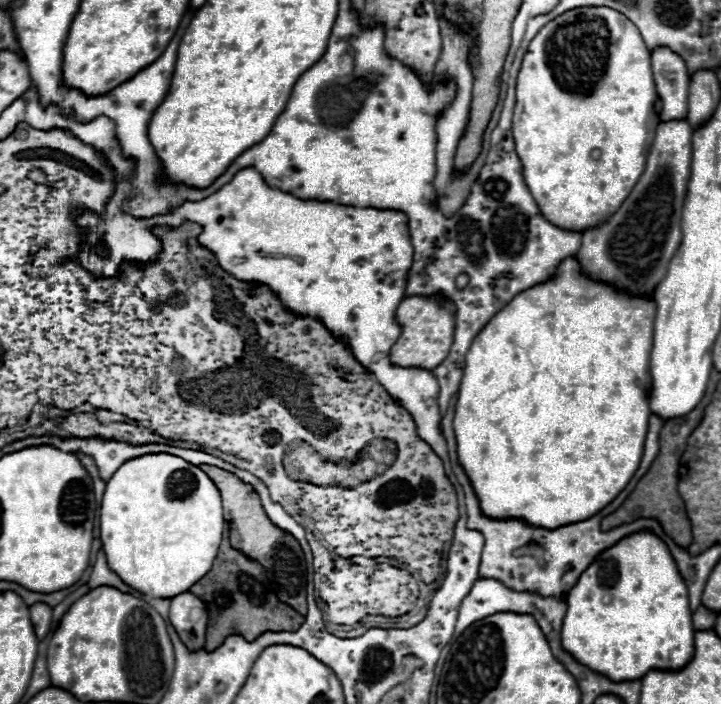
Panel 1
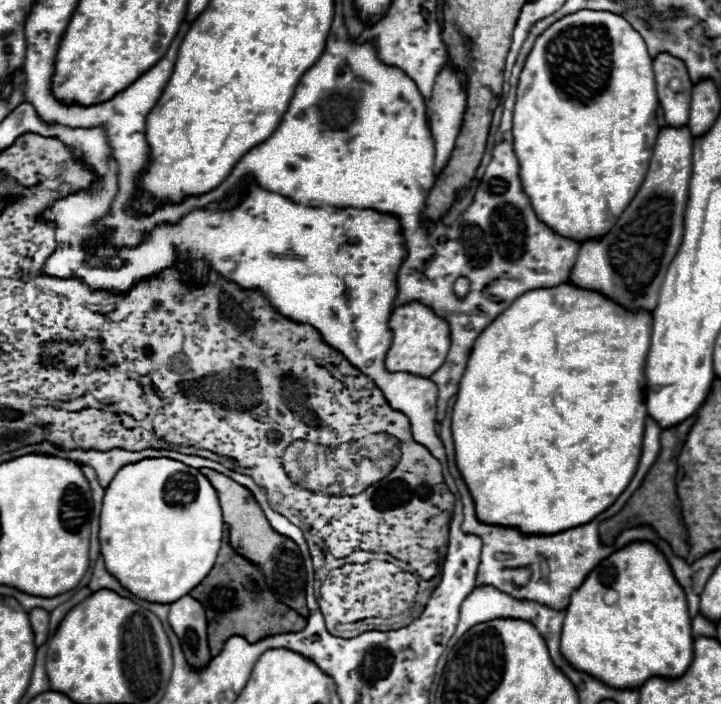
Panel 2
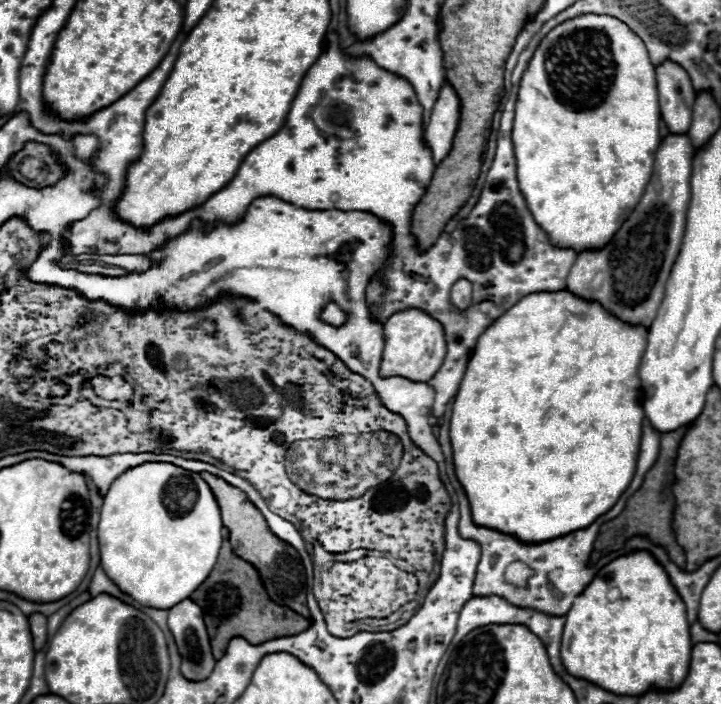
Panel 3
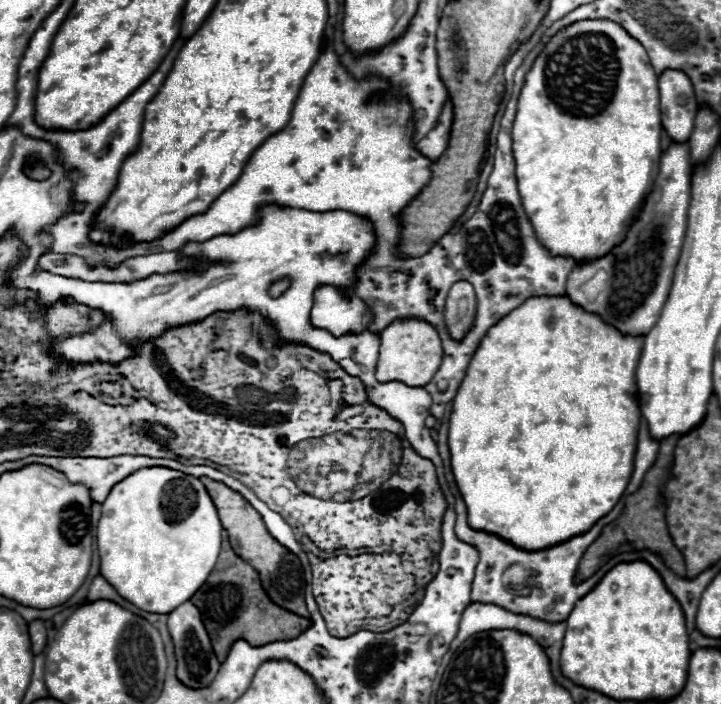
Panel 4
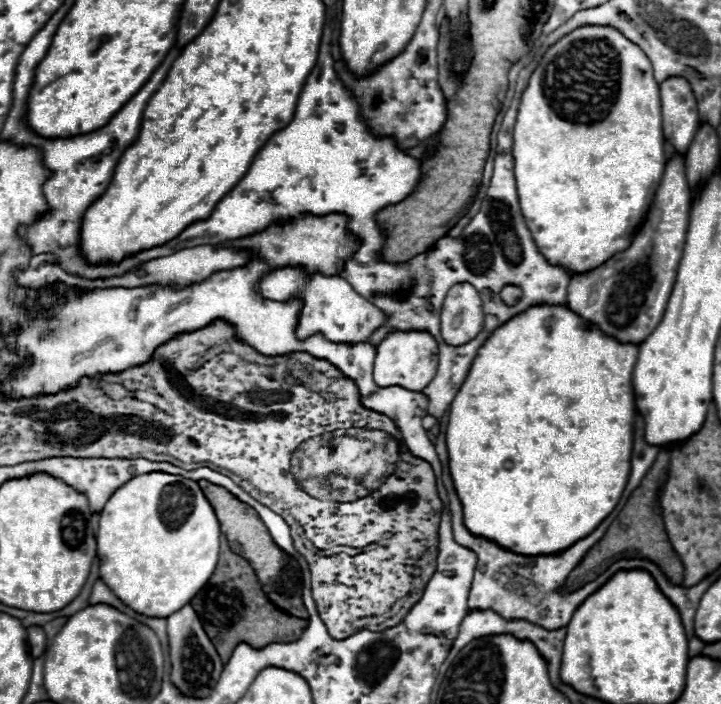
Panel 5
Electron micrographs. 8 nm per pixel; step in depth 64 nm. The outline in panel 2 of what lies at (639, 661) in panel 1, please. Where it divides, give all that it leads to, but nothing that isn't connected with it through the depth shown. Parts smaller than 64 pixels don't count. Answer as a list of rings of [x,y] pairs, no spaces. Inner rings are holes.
[[[636,540],[604,558],[586,576],[582,586],[572,592],[562,626],[562,652],[574,668],[584,668],[584,672],[600,676],[604,684],[620,684],[620,688],[624,684],[642,686],[650,676],[678,678],[688,670],[694,654],[690,622],[684,588],[674,578],[670,564],[652,542]],[[608,590],[618,592],[618,600],[612,606],[606,606],[602,600]]]

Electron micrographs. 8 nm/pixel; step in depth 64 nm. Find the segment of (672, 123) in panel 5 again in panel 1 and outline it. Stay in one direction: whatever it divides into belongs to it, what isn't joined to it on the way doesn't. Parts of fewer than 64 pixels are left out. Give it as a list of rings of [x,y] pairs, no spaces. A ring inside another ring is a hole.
[[[654,48],[650,56],[656,90],[662,100],[660,120],[686,118],[690,74],[684,60],[676,52],[670,52],[670,48]]]

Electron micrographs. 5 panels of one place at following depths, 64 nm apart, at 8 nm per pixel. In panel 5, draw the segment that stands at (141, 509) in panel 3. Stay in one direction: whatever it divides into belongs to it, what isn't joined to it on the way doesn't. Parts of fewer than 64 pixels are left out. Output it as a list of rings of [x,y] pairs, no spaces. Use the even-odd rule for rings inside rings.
[[[148,472],[128,480],[108,498],[100,512],[96,544],[104,584],[132,610],[152,618],[168,618],[188,604],[212,576],[220,552],[220,522],[198,482],[178,474]]]

